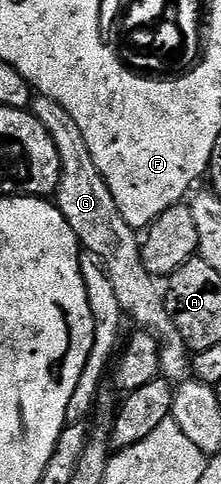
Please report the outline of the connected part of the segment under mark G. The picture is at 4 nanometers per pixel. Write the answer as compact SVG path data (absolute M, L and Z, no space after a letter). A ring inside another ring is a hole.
M34 96L31 112L51 135L55 149L59 151L61 163L61 179L57 184L55 204L60 209L63 219L71 223L71 231L75 231L78 242L86 254L94 257L101 272L107 275L111 283L111 291L115 291L115 299L138 321L142 330L148 331L158 338L161 346L161 373L173 379L176 373L188 374L191 369L189 348L181 342L179 331L167 311L165 295L158 278L152 277L143 263L141 254L142 242L138 230L132 229L119 215L119 207L115 207L115 195L107 187L103 175L99 175L99 167L95 167L95 159L91 159L91 151L83 139L83 131L79 131L79 123L67 115L67 107L59 107L55 99Z

